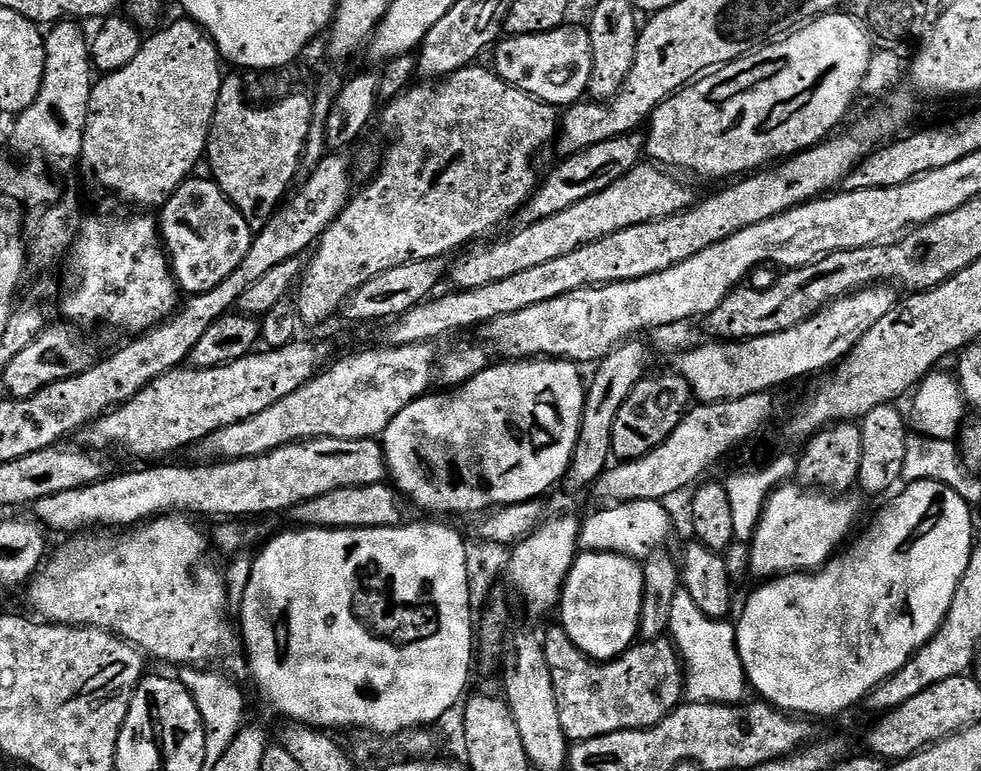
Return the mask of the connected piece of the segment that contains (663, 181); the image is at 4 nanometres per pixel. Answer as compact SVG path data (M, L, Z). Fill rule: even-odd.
M652 162L636 164L630 174L622 174L622 178L618 178L618 182L610 182L606 190L598 190L598 194L590 194L590 198L582 198L582 202L574 202L574 206L558 214L550 214L550 218L524 224L513 236L508 236L497 244L488 244L474 252L465 251L460 254L465 256L457 255L457 260L451 261L446 273L447 279L452 279L453 289L466 292L478 290L478 286L502 282L502 278L511 278L522 270L531 270L533 266L542 266L554 258L562 258L562 254L570 254L590 242L618 234L618 230L684 212L697 203L698 196L671 175L675 176Z

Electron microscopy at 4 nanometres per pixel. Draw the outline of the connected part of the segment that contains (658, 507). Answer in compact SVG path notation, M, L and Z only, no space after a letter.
M639 500L604 506L593 516L584 516L580 526L580 552L617 552L620 556L643 558L665 547L672 532L672 520L658 500Z

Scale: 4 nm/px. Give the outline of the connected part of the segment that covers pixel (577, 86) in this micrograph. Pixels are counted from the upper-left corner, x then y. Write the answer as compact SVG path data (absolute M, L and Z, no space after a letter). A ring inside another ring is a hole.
M587 27L555 28L546 34L533 36L508 36L495 45L494 71L510 86L520 88L543 104L571 106L588 91L592 51Z

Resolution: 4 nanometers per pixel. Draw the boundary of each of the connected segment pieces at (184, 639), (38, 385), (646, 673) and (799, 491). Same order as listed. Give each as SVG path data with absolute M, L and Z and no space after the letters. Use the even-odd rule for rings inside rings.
M169 514L157 516L131 530L121 531L124 533L109 544L99 544L91 540L88 534L69 539L72 541L53 558L52 565L50 560L47 567L27 585L28 600L37 612L33 613L53 624L91 626L112 632L151 659L153 656L168 664L220 666L220 663L224 663L222 668L227 675L240 678L240 675L248 672L248 662L241 637L233 621L232 624L228 621L224 574L221 565L216 565L212 557L214 548L209 533L207 536L195 522L195 519L184 514Z
M68 322L59 323L53 328L52 325L45 327L40 336L34 338L34 342L30 342L30 346L26 346L26 350L22 350L22 354L18 354L18 358L14 358L14 362L10 362L10 366L2 378L2 384L8 391L5 393L9 397L24 400L27 396L34 395L38 390L42 390L54 382L62 382L66 378L74 378L78 374L82 374L89 366L96 363L98 353L96 353L95 342L87 340L80 333L83 331L79 327Z
M553 626L545 636L542 636L544 653L546 654L546 666L550 666L550 678L554 678L554 694L558 698L558 718L562 720L562 730L567 734L569 741L589 740L590 738L598 738L602 734L614 734L618 730L638 730L639 728L653 728L658 726L658 722L662 722L662 718L669 716L675 708L680 707L686 696L686 673L680 658L680 653L676 651L676 645L671 639L661 638L658 640L645 640L632 645L628 651L617 656L615 660L598 661L591 660L586 654L582 654L578 650L578 646L574 646L574 642L570 642L570 638L566 634L566 630L559 626Z
M796 482L781 484L764 503L764 512L750 541L751 575L775 578L824 567L853 535L852 527L860 516L860 504L850 497L813 490Z

